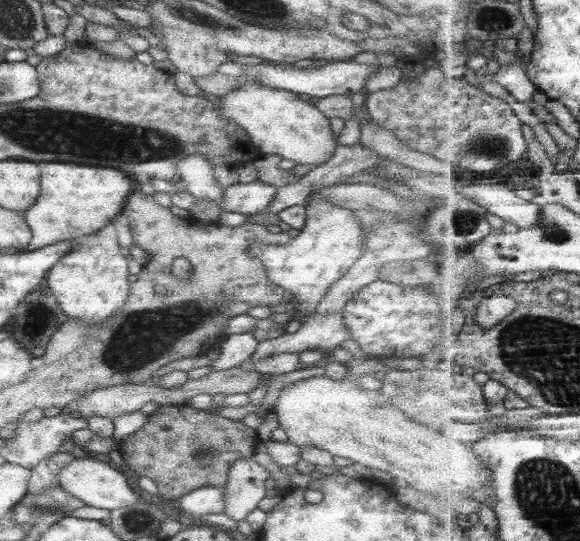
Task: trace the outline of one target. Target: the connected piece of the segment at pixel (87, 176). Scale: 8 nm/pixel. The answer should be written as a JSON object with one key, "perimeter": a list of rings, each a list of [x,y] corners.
{"perimeter":[[[57,161],[38,163],[39,193],[36,200],[20,215],[31,232],[28,250],[63,240],[78,239],[112,222],[137,179],[115,168],[96,168]]]}

